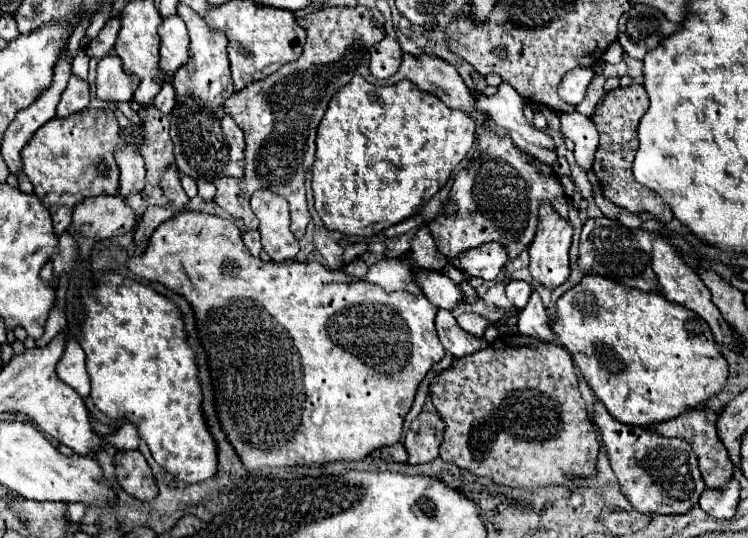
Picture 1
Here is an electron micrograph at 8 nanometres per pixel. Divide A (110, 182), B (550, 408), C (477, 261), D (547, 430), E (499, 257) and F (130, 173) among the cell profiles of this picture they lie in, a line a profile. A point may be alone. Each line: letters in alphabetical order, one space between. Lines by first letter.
A
B D
C E
F

